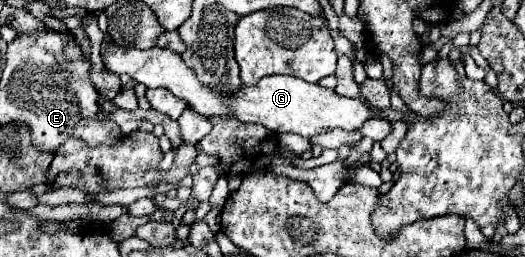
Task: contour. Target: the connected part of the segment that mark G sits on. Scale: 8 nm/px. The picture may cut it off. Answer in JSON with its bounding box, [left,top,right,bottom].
[101,38,373,138]

